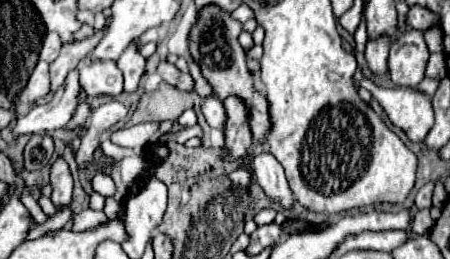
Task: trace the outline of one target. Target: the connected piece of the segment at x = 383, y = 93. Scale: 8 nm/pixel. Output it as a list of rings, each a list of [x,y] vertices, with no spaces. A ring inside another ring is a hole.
[[[360,67],[356,71],[354,79],[356,79],[356,83],[364,85],[372,93],[372,97],[382,105],[382,109],[388,115],[388,119],[392,121],[392,125],[402,129],[412,143],[424,141],[424,137],[428,135],[428,131],[434,125],[434,111],[432,111],[430,99],[426,95],[422,95],[414,89],[404,89],[404,87],[382,89],[382,87],[374,85],[362,73]]]

